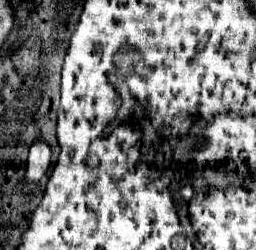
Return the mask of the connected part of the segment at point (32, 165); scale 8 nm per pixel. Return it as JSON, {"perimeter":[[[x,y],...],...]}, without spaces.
{"perimeter":[[[37,142],[29,150],[29,160],[27,160],[27,180],[35,182],[41,180],[47,174],[51,162],[51,148],[45,142]]]}

